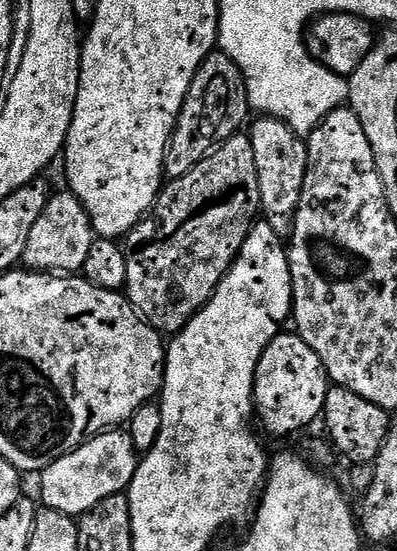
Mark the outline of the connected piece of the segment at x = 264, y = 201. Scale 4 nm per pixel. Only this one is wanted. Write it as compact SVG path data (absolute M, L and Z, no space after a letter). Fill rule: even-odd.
M259 118L255 121L255 129L249 132L251 141L253 142L253 154L255 155L255 165L257 166L257 178L259 179L259 202L264 213L272 212L273 215L279 216L278 223L280 225L292 223L295 215L295 210L299 206L299 199L303 193L303 179L307 173L307 146L301 138L291 138L292 134L289 134L289 127L283 124L281 121L272 120L268 118ZM261 156L267 156L271 160L267 160L263 164Z

